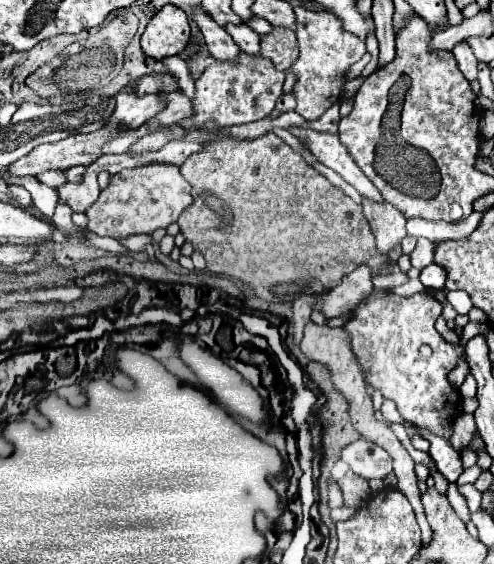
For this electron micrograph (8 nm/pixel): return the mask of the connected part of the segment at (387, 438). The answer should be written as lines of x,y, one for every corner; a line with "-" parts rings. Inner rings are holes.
308,324
306,330
304,330
304,338
300,342
300,350
302,354
312,360
312,362
320,362
324,364
328,370
330,370
330,376
332,376
332,384
338,388
338,392
342,392
342,396
348,400
348,414
352,418
352,424
354,428
368,440
376,442
378,446
382,446
390,458
392,458
392,464
394,464
394,474
398,478
398,490
410,500
414,512
416,512
416,520
422,528
422,542
424,544
430,544
432,540
432,528
430,524
426,522
426,514
424,514
424,508
422,508
422,500
420,500
420,490
418,490
418,478
414,474
414,460
410,458
410,454
406,452
406,448
400,444
400,440
396,438
396,434
380,420
376,420
374,416
374,408
372,408
372,398
368,396
366,392
366,384
364,384
364,376
360,374
360,364
356,362
356,358
352,356
352,350
350,350
350,340
346,338
348,334
344,332
344,328
328,328
328,326
316,326
316,324

